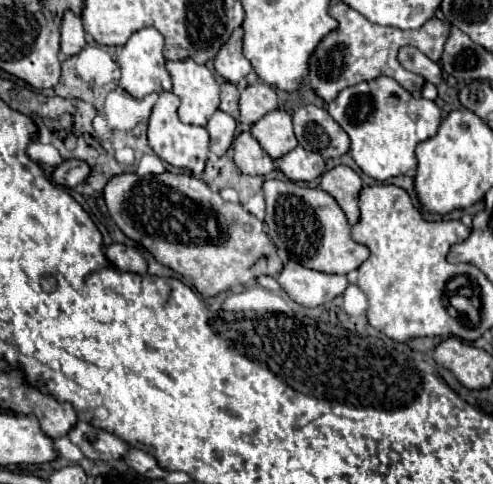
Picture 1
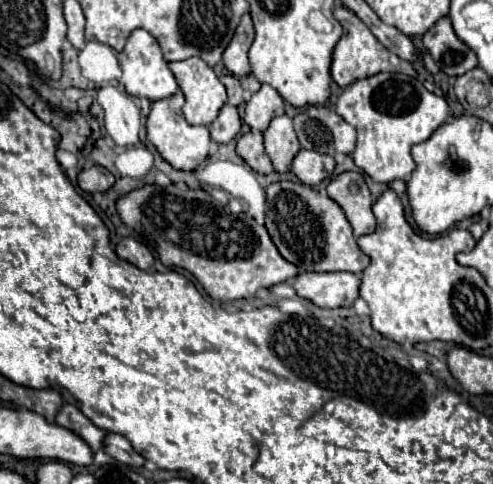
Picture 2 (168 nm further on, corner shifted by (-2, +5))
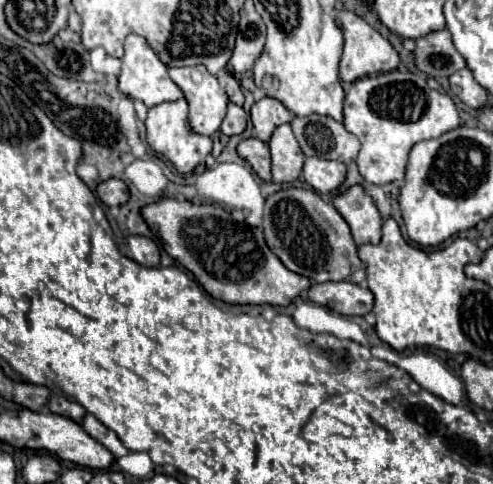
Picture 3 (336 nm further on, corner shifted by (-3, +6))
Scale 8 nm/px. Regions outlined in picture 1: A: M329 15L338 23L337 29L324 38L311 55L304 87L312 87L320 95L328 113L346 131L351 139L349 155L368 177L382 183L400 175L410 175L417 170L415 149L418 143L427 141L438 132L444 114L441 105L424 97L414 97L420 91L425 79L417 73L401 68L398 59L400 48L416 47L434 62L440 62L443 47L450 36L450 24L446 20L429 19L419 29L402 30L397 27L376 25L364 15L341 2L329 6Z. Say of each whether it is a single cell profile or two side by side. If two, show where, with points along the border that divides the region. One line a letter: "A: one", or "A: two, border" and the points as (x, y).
A: two, border (411, 93), (395, 78), (381, 74), (369, 80), (363, 80), (346, 86), (326, 105)

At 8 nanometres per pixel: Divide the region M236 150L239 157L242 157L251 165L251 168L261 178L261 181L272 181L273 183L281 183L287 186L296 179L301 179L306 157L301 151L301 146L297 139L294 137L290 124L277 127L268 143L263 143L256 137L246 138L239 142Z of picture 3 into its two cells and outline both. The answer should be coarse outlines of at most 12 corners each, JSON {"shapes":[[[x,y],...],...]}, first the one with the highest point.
{"shapes":[[[290,124],[268,141],[272,182],[301,179],[305,155]],[[256,137],[237,145],[261,181],[272,181],[268,143]]]}

